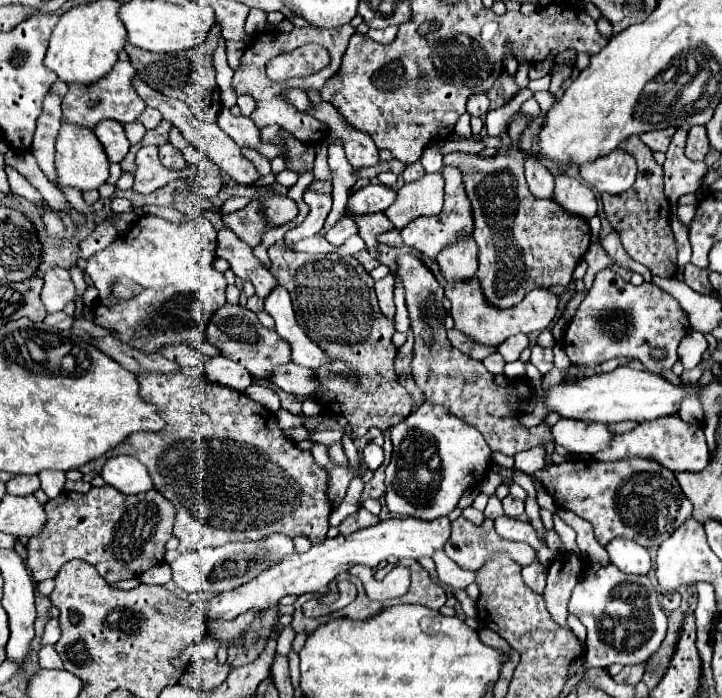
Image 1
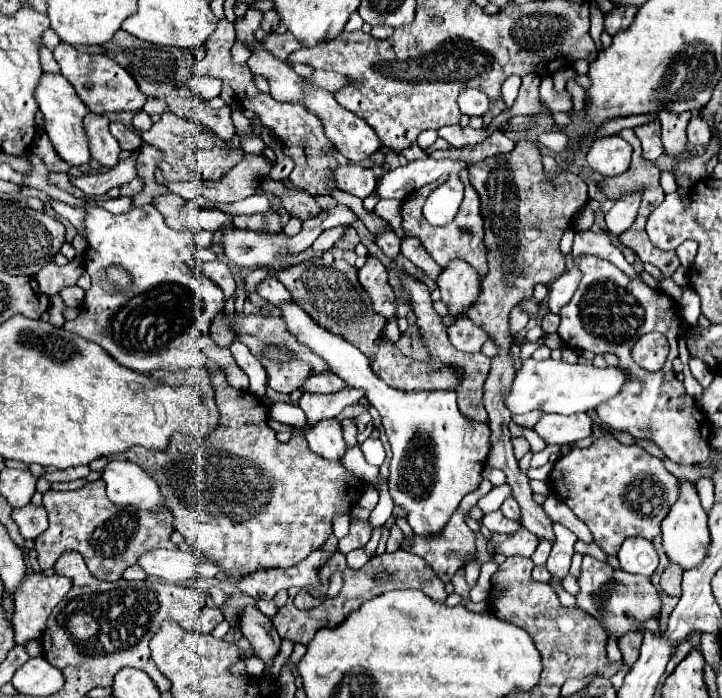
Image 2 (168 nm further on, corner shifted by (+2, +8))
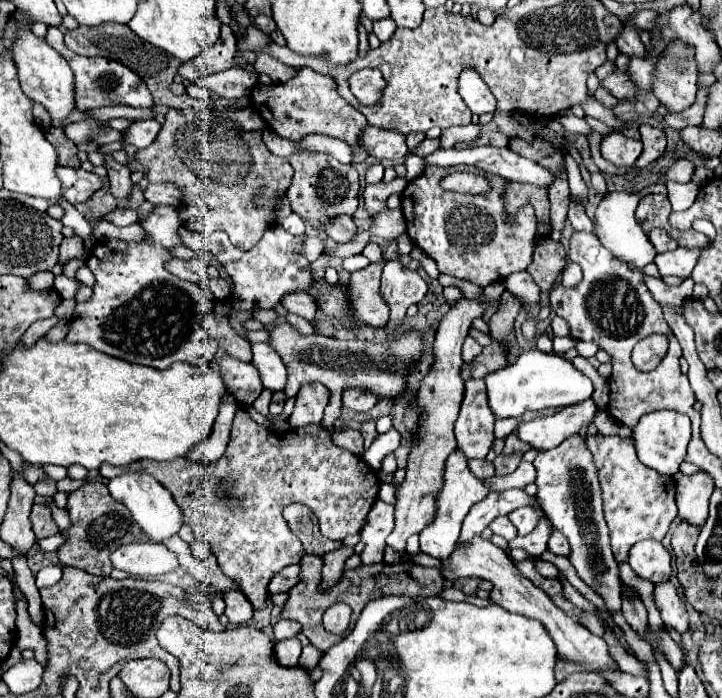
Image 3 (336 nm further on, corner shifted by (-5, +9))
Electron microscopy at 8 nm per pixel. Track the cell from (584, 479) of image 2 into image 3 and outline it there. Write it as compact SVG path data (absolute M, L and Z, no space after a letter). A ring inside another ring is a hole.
M590 435L586 437L586 445L598 469L604 515L610 529L612 553L618 563L624 563L628 561L628 549L634 543L642 539L662 541L670 523L676 519L674 481L672 477L664 477L662 473L656 473L654 469L640 465L636 455L636 445L632 445L632 437Z

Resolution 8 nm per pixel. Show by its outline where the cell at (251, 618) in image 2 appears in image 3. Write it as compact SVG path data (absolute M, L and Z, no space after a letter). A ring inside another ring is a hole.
M226 591L224 593L226 603L226 617L232 625L244 625L250 623L254 617L252 605L248 605L248 599L240 591Z

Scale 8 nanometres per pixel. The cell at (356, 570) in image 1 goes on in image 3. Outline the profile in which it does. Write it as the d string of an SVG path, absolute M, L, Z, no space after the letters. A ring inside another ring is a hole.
M376 501L362 529L362 537L366 543L364 551L360 553L362 563L368 565L383 561L386 537L392 529L394 529L394 507L384 501Z

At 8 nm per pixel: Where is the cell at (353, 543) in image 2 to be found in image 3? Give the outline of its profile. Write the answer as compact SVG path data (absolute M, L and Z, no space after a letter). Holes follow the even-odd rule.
M340 547L338 551L332 551L332 553L326 553L322 559L324 559L324 569L322 569L322 583L320 583L320 589L322 591L328 591L330 587L334 587L340 577L342 577L342 571L344 571L344 561L354 555L354 547Z

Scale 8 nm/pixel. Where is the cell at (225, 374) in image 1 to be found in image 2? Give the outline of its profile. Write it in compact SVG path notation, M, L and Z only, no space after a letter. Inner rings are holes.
M241 342L231 344L231 352L233 352L239 368L249 376L249 392L253 396L257 396L259 400L263 400L263 396L267 392L267 372L263 368L263 364Z

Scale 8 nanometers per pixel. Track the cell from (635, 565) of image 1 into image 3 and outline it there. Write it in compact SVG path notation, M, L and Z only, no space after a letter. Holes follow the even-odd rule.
M652 539L638 541L630 549L628 563L638 577L648 579L652 583L664 583L664 581L668 581L668 577L672 573L670 553L664 549L664 545L660 541L652 541Z

